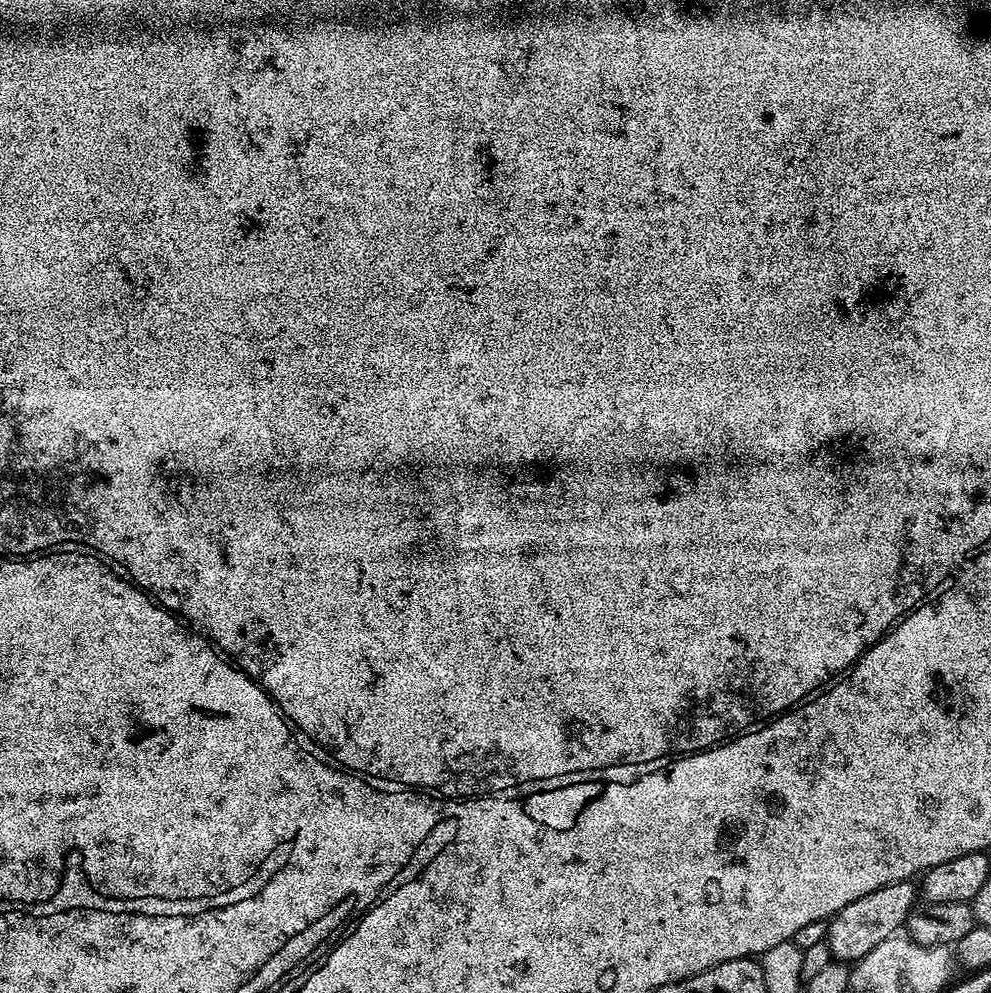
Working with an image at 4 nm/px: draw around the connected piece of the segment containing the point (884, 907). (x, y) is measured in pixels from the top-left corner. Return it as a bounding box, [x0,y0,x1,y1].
[826,880,918,962]

